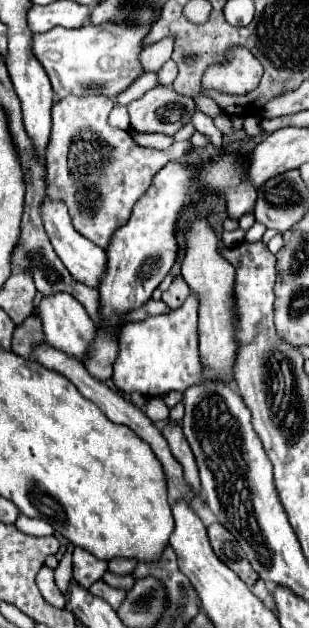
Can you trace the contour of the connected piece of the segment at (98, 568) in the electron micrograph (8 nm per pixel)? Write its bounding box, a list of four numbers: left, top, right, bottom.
[72,548,108,588]

